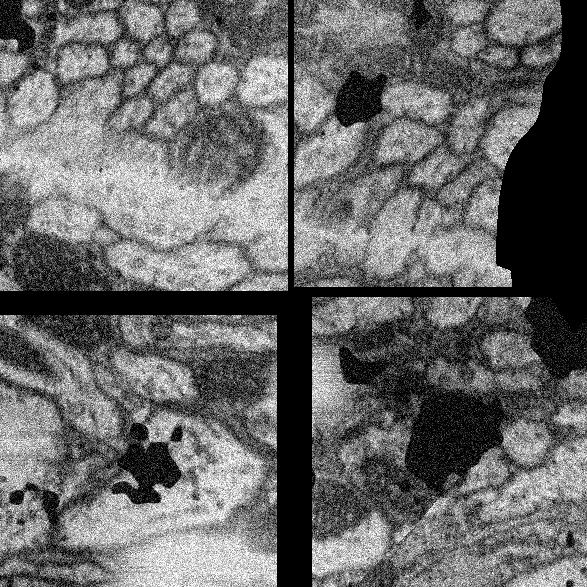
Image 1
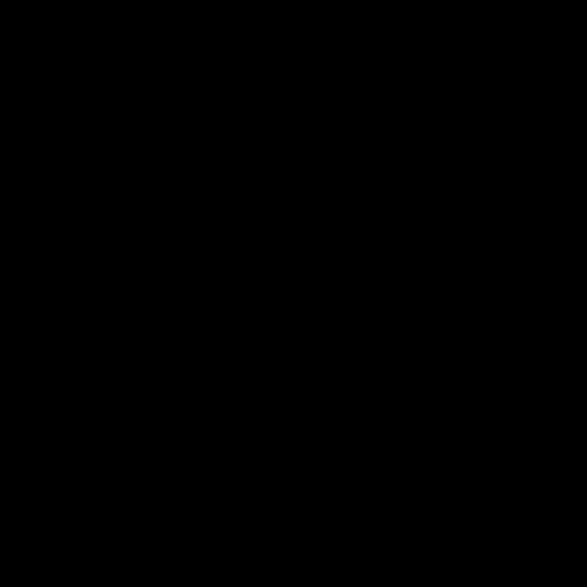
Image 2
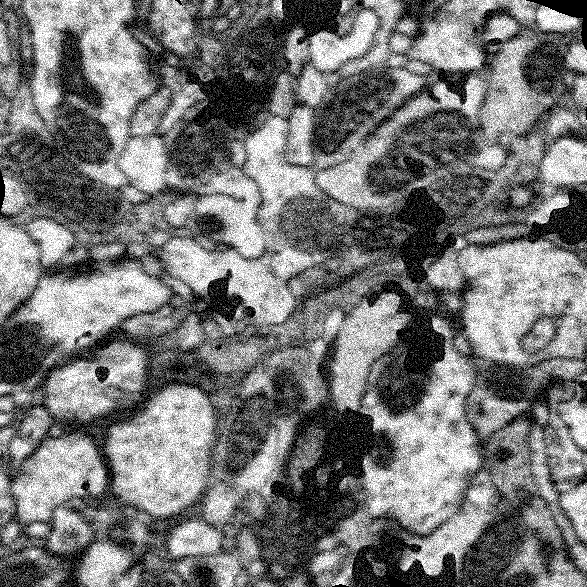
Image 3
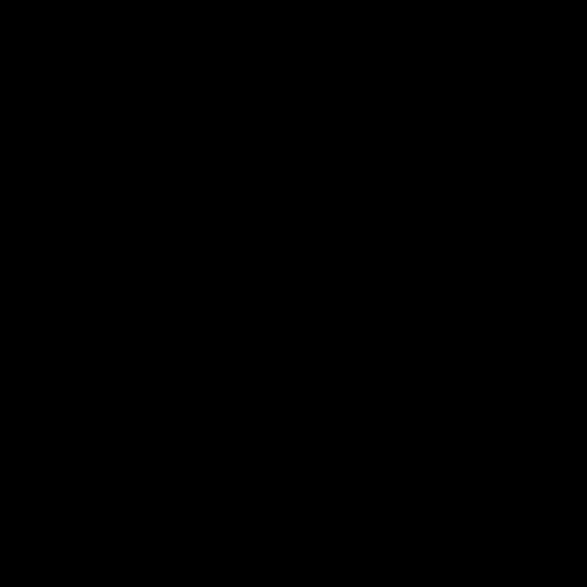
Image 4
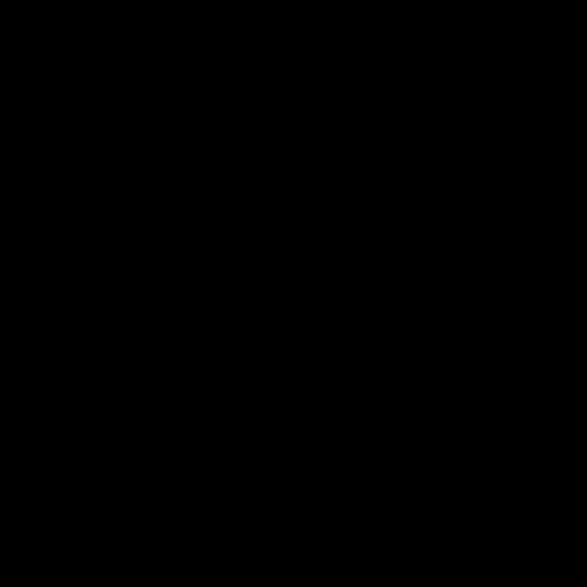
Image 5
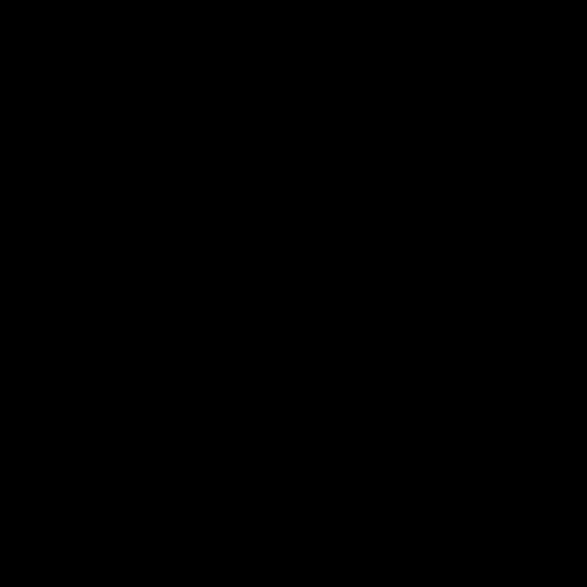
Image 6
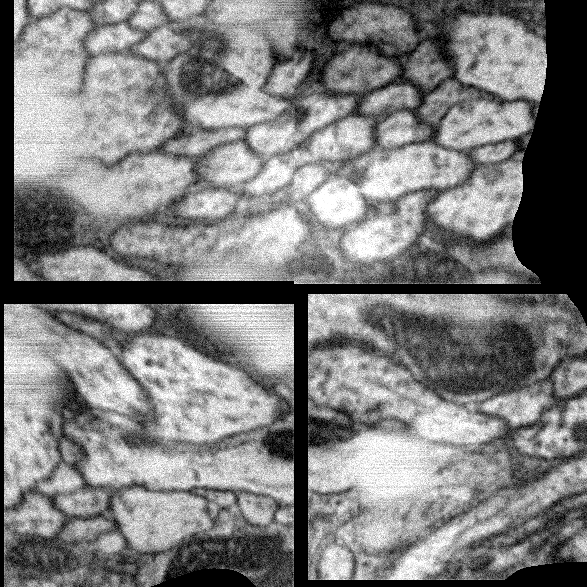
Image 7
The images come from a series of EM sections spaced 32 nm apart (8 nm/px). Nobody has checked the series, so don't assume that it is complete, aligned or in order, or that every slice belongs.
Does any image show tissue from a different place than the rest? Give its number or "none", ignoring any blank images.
3

